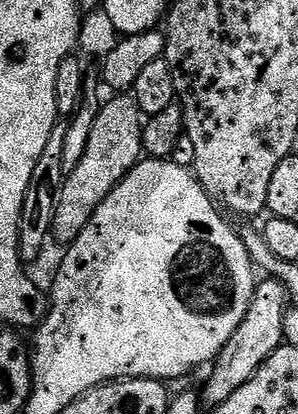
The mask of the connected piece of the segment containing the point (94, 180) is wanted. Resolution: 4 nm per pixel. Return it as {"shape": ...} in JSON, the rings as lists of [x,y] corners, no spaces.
{"shape":[[[117,94],[109,99],[113,100],[100,105],[95,118],[95,126],[91,126],[91,138],[87,138],[87,150],[83,150],[83,158],[79,162],[79,166],[75,166],[75,170],[66,175],[61,185],[61,192],[57,196],[57,209],[51,236],[54,241],[58,240],[61,246],[72,244],[75,238],[79,238],[79,234],[83,234],[83,226],[87,226],[87,222],[91,222],[91,214],[95,214],[95,210],[99,210],[103,198],[107,198],[107,194],[111,194],[111,190],[115,190],[118,182],[138,164],[143,156],[141,150],[143,117],[137,111],[136,104],[125,94]]]}

